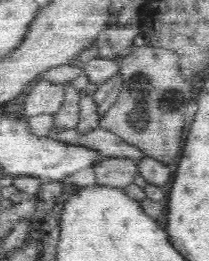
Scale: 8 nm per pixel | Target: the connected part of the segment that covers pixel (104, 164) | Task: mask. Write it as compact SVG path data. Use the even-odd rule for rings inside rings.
M105 156L93 166L96 182L106 185L126 187L134 184L140 176L138 161L128 157Z

